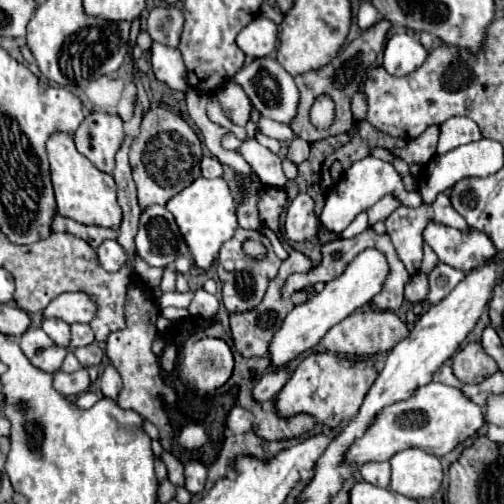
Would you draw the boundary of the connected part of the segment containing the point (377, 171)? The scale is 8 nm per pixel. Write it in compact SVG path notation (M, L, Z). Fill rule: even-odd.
M368 156L368 158L362 158L358 162L352 162L352 166L346 168L342 172L340 180L332 186L332 190L330 190L328 198L326 198L324 210L320 214L320 220L322 220L322 224L324 224L326 230L330 230L334 234L340 234L354 220L354 216L358 212L368 210L384 194L394 194L406 206L418 206L418 204L422 204L420 190L418 188L416 190L404 190L404 180L402 180L402 176L396 172L396 168L390 162L384 162L384 160L376 158L376 156Z

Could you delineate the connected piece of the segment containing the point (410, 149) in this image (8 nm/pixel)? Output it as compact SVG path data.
M428 126L424 134L420 134L414 140L408 140L404 148L394 148L392 154L402 158L404 162L416 162L416 164L426 164L434 154L436 154L436 142L438 142L440 128L438 126Z

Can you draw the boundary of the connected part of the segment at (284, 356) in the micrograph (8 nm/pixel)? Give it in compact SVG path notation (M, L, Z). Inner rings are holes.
M368 248L364 252L360 252L348 266L346 270L336 276L332 282L328 282L324 286L322 292L314 294L308 302L296 306L284 320L282 328L274 334L272 344L270 344L270 358L272 358L272 366L286 366L290 360L294 360L298 354L314 348L320 338L338 322L342 322L346 316L350 316L352 312L356 312L358 308L366 306L368 302L372 302L372 298L376 294L380 294L380 290L384 288L384 282L390 274L390 266L386 256L376 250L376 248Z

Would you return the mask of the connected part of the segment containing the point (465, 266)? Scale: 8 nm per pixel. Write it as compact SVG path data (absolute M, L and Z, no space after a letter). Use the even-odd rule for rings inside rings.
M430 222L424 230L424 242L438 254L438 258L462 272L470 272L480 262L494 258L496 248L482 230L468 232Z

